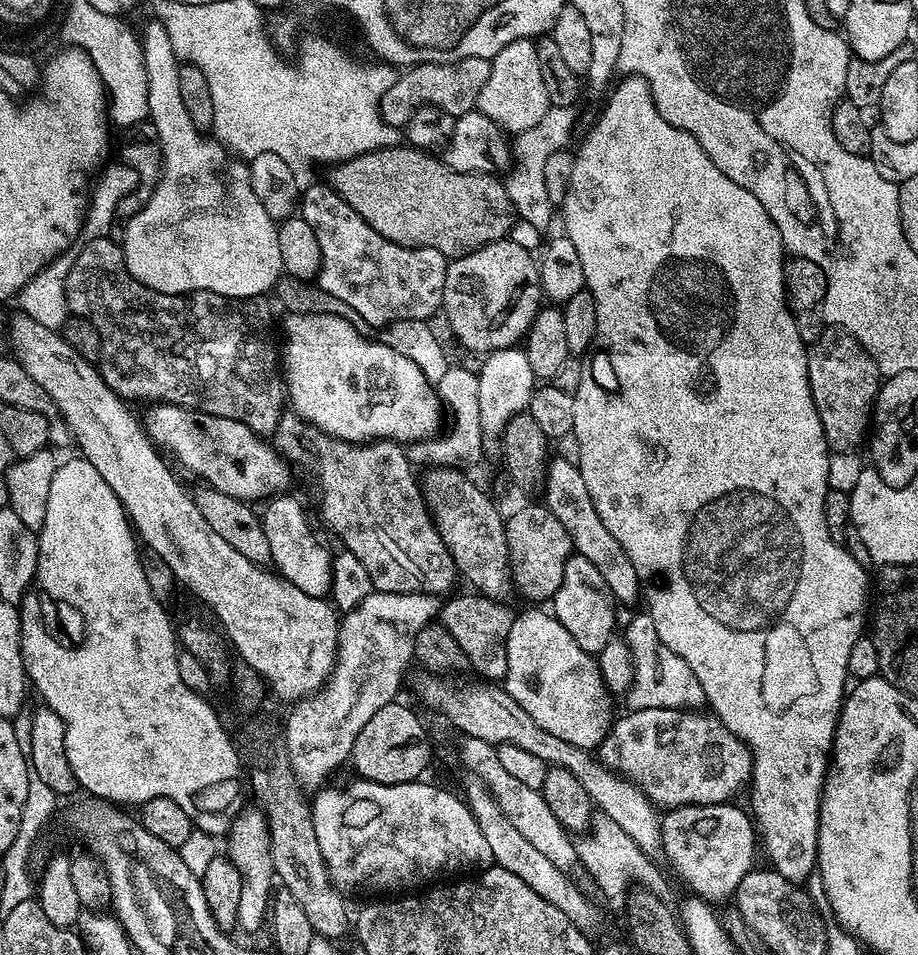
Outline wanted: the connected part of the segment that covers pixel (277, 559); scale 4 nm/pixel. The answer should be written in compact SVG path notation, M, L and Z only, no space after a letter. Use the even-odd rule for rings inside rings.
M273 495L263 505L265 508L262 508L262 519L266 538L270 542L272 564L275 571L294 586L298 586L298 590L302 590L302 594L327 597L332 591L333 553L327 552L320 545L319 538L312 533L312 528L308 525L308 516L304 513L303 506L294 497L288 495Z

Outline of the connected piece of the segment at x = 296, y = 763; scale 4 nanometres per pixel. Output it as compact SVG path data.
M373 591L358 606L345 613L340 620L339 650L336 662L328 681L317 693L297 701L284 724L282 735L288 751L288 761L296 775L301 789L316 790L325 783L324 780L335 768L340 768L351 757L354 738L366 722L382 708L393 703L397 696L402 678L408 664L415 659L417 634L425 625L431 623L441 610L439 597L423 592L377 592Z

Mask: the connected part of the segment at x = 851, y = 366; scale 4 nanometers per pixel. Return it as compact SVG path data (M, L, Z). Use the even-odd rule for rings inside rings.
M824 330L820 337L816 341L807 345L808 349L808 381L810 382L810 394L814 398L814 406L818 410L818 418L822 420L822 430L826 436L826 442L828 443L829 449L833 453L851 453L853 450L859 449L860 443L865 443L866 437L870 432L870 425L872 424L872 413L876 406L876 396L880 392L880 386L882 383L882 370L876 365L876 360L870 358L870 354L861 346L849 332L843 330Z

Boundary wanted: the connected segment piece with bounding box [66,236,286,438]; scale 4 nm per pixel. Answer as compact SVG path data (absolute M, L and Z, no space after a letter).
M89 237L84 243L86 244L80 252L75 253L70 274L66 278L66 300L71 315L86 318L94 326L94 330L98 330L102 342L98 361L101 378L121 398L127 398L129 401L140 399L161 404L181 404L184 408L195 408L197 412L237 420L250 426L250 430L254 430L258 436L271 437L276 427L280 425L281 415L286 408L286 381L278 367L278 340L277 337L276 340L272 337L272 308L267 304L267 299L264 296L230 298L213 292L190 292L182 296L162 294L158 290L150 290L148 286L142 285L142 282L138 282L125 270L123 247L117 241L116 243L112 241L111 237Z

